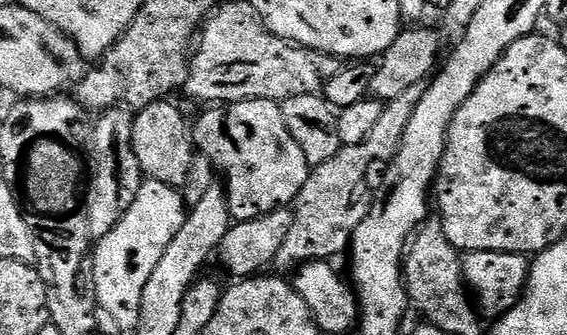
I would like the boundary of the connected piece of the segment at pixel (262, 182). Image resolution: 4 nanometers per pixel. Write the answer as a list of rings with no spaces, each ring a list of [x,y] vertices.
[[[267,98],[218,104],[206,108],[192,126],[197,153],[208,156],[219,175],[226,174],[224,185],[230,217],[234,222],[256,220],[273,210],[289,207],[296,200],[312,167],[292,140],[284,124],[281,105]]]

